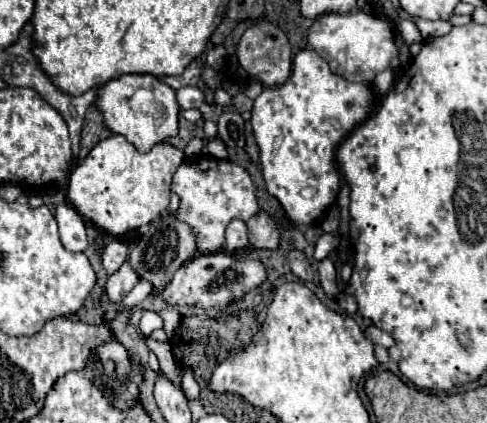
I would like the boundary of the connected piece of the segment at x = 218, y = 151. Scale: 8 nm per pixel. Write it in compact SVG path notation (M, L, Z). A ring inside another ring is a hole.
M205 141L205 149L207 155L217 157L217 159L225 159L227 157L227 147L221 141Z

